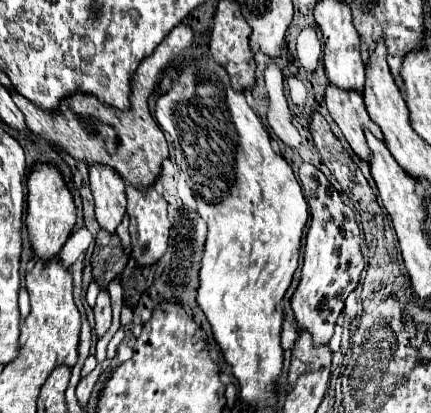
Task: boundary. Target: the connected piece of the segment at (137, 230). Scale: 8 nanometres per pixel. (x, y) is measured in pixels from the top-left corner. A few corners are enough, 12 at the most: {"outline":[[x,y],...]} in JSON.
{"outline":[[126,184],[132,258],[152,266],[168,248],[166,200]]}

